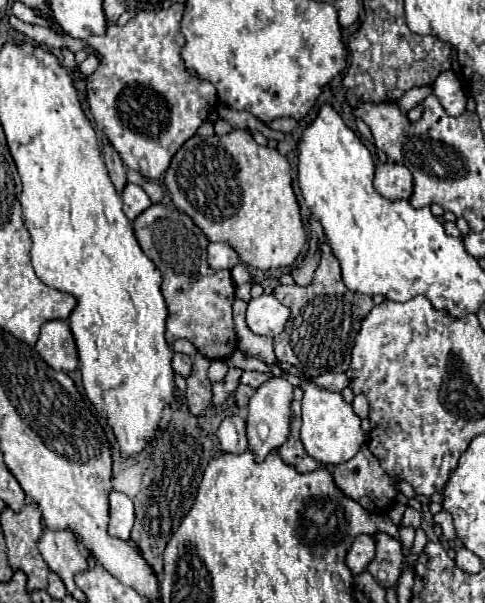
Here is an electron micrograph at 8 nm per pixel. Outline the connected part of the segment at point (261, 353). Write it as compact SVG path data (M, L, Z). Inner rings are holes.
M235 298L233 302L233 318L235 318L235 330L237 330L237 346L239 350L247 350L251 356L267 362L267 364L275 364L275 354L273 354L273 340L265 338L265 336L257 336L248 328L245 320L247 304L239 298Z

